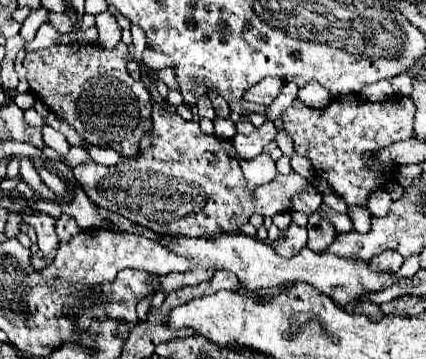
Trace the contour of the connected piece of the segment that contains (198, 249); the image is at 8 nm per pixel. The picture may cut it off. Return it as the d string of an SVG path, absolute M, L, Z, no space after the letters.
M157 234L157 242L163 244L167 250L173 254L185 256L191 266L189 268L205 268L205 270L229 270L237 274L241 282L245 282L247 290L259 290L259 288L273 288L273 286L283 286L287 282L309 282L315 286L319 292L327 294L329 298L349 304L351 300L359 298L365 292L377 292L383 290L391 284L395 284L393 274L389 272L373 272L367 262L359 260L347 260L347 258L337 258L333 254L317 254L311 252L309 248L303 248L297 256L283 258L273 252L271 246L263 244L257 238L245 236L245 234L223 234L219 238L187 238L187 236L177 236L177 234Z

